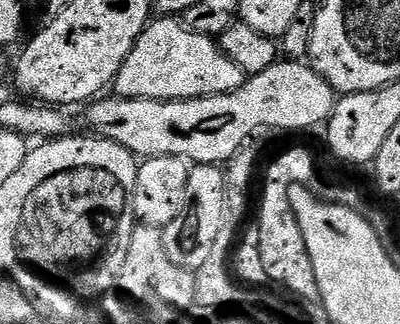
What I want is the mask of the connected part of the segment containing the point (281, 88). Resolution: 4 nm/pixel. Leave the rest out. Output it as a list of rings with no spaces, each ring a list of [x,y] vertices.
[[[279,59],[268,71],[246,77],[234,93],[217,93],[214,97],[193,97],[187,101],[149,101],[110,95],[107,101],[87,104],[86,125],[91,134],[106,141],[120,143],[139,159],[148,157],[183,157],[194,165],[216,165],[229,162],[244,139],[255,136],[257,129],[314,129],[325,126],[334,113],[336,94],[327,81],[309,64]]]

